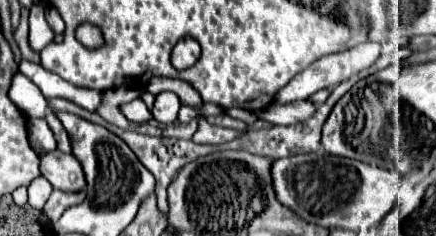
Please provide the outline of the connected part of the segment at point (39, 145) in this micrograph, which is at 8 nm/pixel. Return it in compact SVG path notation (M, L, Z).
M28 119L28 133L30 133L30 145L38 155L56 149L56 139L50 133L50 127L44 119Z

